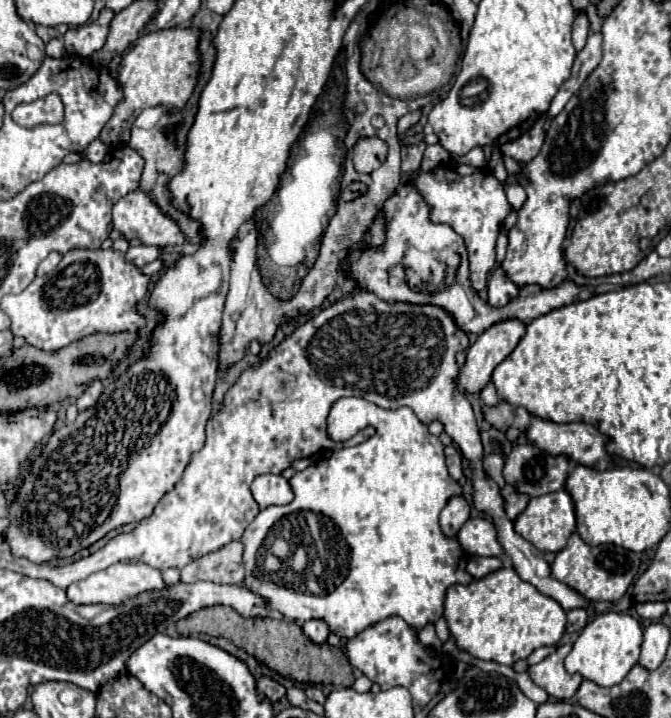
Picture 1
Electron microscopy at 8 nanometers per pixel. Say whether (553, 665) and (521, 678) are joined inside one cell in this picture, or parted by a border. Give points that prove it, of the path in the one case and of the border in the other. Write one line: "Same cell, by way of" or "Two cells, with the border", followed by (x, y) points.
Two cells, with the border (529, 675), (530, 678), (533, 680), (533, 683), (545, 689), (545, 691), (547, 691), (547, 693), (550, 695), (551, 699)

